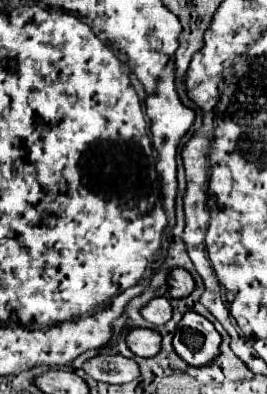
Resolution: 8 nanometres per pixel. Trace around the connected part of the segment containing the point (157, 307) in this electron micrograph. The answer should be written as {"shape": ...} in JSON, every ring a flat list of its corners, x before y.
{"shape":[[153,298,147,306,141,308,141,316,151,322,153,326,163,326,171,320,173,316,173,308,169,304,167,298]]}

